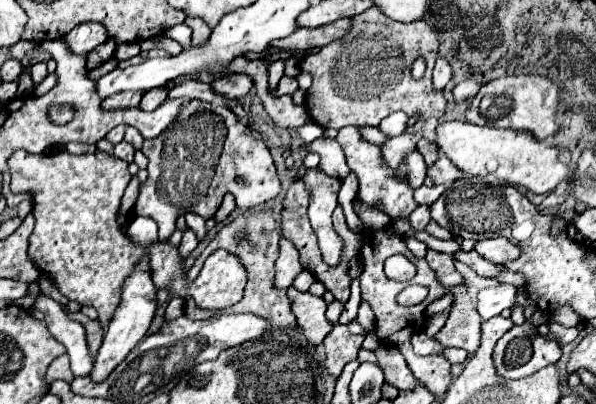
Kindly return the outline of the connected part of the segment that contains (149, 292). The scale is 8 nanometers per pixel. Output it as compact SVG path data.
M147 255L137 263L135 271L125 279L125 285L123 285L123 291L121 291L121 301L113 313L113 319L109 323L109 329L105 333L105 339L103 339L103 345L97 353L97 359L95 359L95 367L91 371L91 379L95 381L101 381L101 379L107 379L107 375L129 355L129 351L145 337L145 333L149 331L149 325L153 321L153 315L155 315L155 309L157 309L157 287L151 279L151 269L149 269L149 259Z

